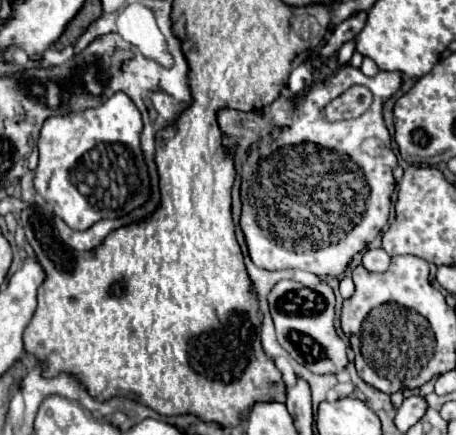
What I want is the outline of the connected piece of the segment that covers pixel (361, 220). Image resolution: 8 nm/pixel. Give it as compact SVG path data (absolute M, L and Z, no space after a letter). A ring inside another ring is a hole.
M343 65L331 81L317 83L305 91L295 103L293 123L287 131L275 131L255 143L249 151L241 171L241 229L247 239L249 255L257 267L275 269L305 269L319 277L341 275L349 267L353 255L365 251L367 245L387 225L391 209L391 193L395 189L393 167L397 157L391 151L389 131L383 123L381 105L401 87L403 75L379 71L375 77L363 75L361 69ZM353 85L365 85L373 93L371 107L357 119L349 121L327 121L323 111L329 101L339 97Z

